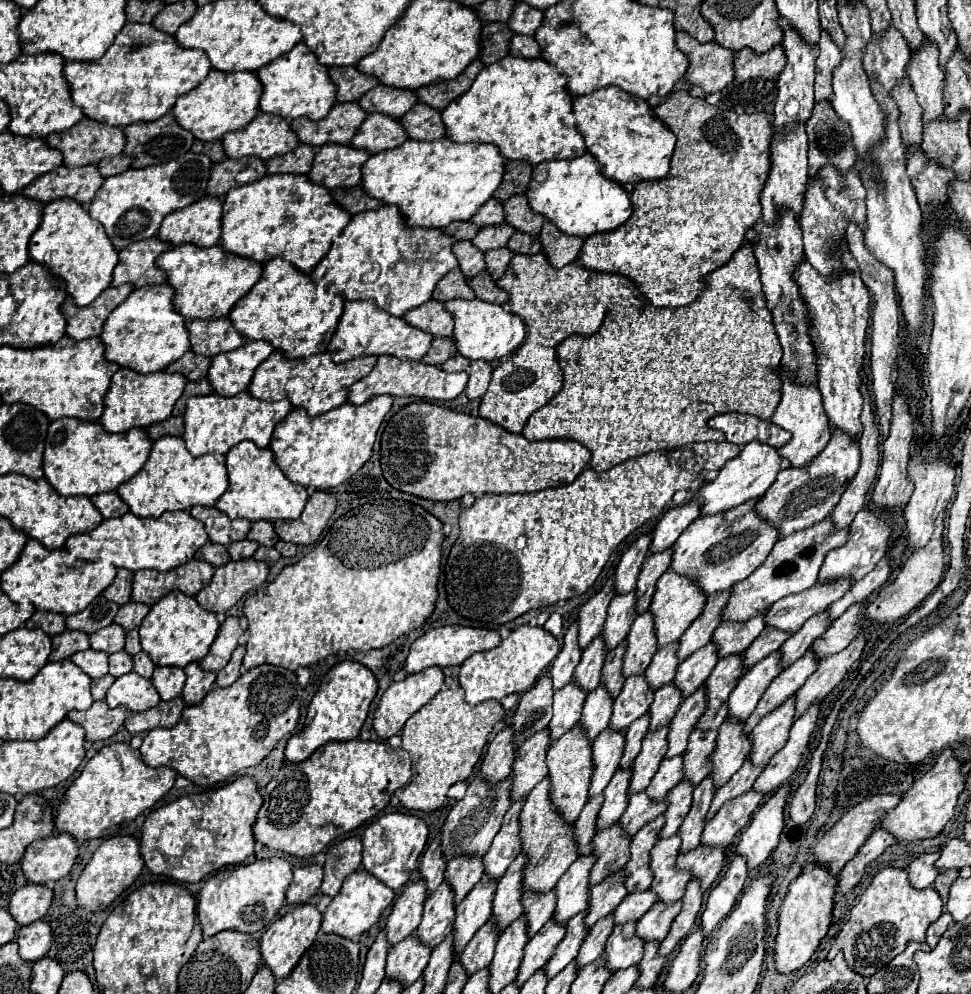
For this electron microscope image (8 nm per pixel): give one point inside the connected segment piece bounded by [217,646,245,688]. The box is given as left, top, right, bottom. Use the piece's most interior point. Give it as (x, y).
(232, 671)

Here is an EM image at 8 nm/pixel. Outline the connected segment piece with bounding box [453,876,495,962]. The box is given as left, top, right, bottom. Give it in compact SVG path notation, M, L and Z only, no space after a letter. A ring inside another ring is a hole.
M483 876L467 894L467 900L457 904L457 918L453 924L453 962L459 962L459 956L469 940L489 920L491 892L495 892L495 880Z

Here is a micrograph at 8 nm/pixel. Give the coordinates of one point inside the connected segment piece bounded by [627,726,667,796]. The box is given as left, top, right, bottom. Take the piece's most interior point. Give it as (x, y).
(655, 743)

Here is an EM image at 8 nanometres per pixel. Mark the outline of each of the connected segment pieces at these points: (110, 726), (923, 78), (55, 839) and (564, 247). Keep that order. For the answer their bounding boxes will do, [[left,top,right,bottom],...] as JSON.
[[67,702,127,742],[909,40,945,124],[21,832,79,884],[539,222,585,268]]

